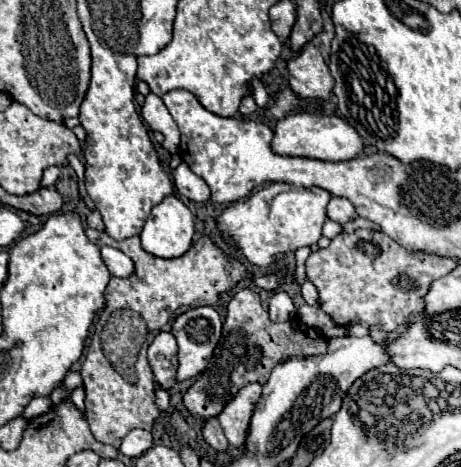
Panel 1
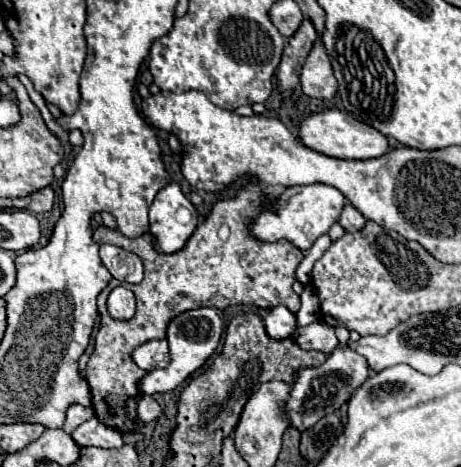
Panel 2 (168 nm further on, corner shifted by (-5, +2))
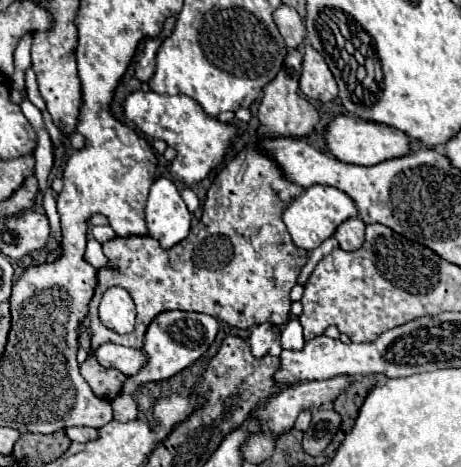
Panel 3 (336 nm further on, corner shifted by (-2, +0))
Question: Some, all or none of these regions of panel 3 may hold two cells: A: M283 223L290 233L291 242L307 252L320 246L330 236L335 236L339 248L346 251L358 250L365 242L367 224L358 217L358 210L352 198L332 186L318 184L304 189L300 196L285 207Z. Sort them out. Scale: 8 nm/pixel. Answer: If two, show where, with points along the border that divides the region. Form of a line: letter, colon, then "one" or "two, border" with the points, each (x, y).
A: two, border (357, 217), (354, 215), (345, 219), (335, 229), (333, 235)

